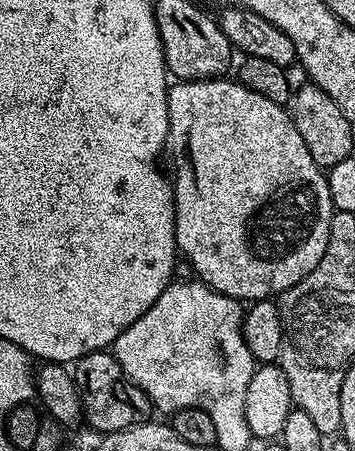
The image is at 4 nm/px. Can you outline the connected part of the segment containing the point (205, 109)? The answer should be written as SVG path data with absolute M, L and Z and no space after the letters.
M214 78L212 80L182 80L174 83L170 87L169 97L167 98L167 118L169 119L169 136L165 139L165 146L167 157L169 156L169 164L173 167L173 172L171 171L171 183L173 186L173 201L175 202L175 238L177 239L178 253L184 259L186 256L189 259L190 266L193 267L192 275L200 280L202 284L207 284L210 288L215 289L219 294L227 294L231 298L242 302L256 302L280 297L282 292L286 292L288 288L295 286L295 282L307 278L307 274L311 274L311 270L315 270L315 266L319 266L319 258L323 258L323 250L327 250L327 238L331 230L331 218L335 209L331 202L331 190L325 181L326 173L318 168L316 162L311 158L311 153L308 152L307 145L303 142L299 130L295 130L295 122L292 115L282 105L271 102L271 98L263 98L263 94L255 94L255 90L243 86L240 80L236 78Z

